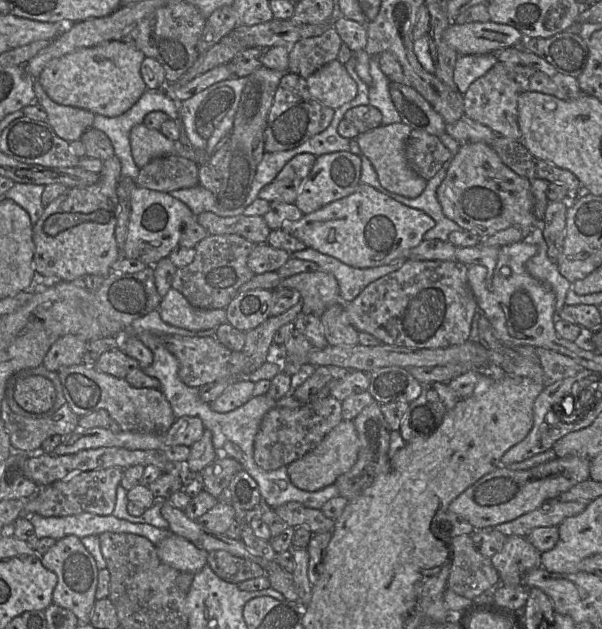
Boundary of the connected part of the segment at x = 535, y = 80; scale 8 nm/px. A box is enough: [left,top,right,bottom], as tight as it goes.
[463,62,572,141]

